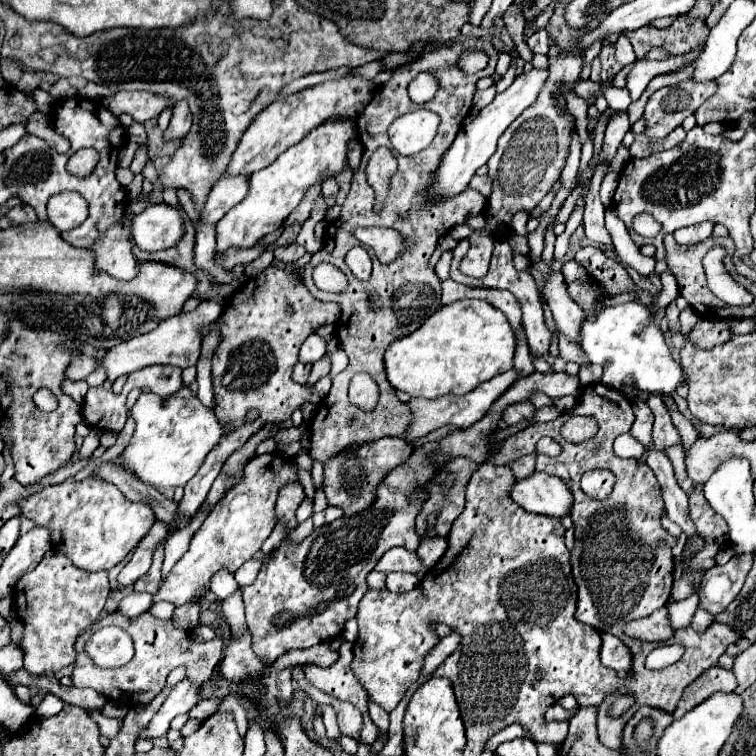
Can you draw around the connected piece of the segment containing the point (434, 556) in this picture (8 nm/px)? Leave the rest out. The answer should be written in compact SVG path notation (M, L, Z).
M440 537L440 539L424 539L424 541L420 543L420 547L418 547L416 553L418 553L420 561L422 561L426 567L434 567L436 561L444 555L446 549L448 549L448 543L446 543L444 537Z

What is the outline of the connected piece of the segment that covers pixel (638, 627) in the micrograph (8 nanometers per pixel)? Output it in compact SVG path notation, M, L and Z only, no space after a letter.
M662 607L644 619L630 621L630 637L640 641L668 641L674 635L670 627L668 609Z

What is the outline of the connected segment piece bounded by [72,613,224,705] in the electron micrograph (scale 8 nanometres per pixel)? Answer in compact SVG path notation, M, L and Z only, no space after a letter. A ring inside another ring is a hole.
M112 613L112 615L104 617L102 623L94 624L90 630L77 638L72 681L76 687L90 687L94 691L100 691L110 701L124 701L128 705L148 705L166 687L166 677L176 667L186 667L186 679L192 679L196 683L196 687L202 687L210 679L218 661L222 659L222 645L224 645L222 637L214 637L210 641L198 643L198 641L194 641L190 631L174 627L174 623L170 619L168 621L156 619L150 613L142 613L142 615L132 617L132 619L128 619L120 613ZM102 625L118 625L124 631L132 633L136 653L128 665L124 665L120 669L100 669L88 659L88 655L84 651L85 644L92 633L101 629Z

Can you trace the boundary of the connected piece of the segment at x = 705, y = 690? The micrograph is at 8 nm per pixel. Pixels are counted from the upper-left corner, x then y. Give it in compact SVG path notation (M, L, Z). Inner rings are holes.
M718 665L710 667L708 671L704 671L704 675L700 675L696 681L692 681L684 689L684 695L672 715L674 715L674 719L680 719L680 717L684 717L684 713L688 713L698 703L706 701L710 695L714 695L718 691L732 693L734 689L736 689L736 679L734 679L732 671L726 671Z

